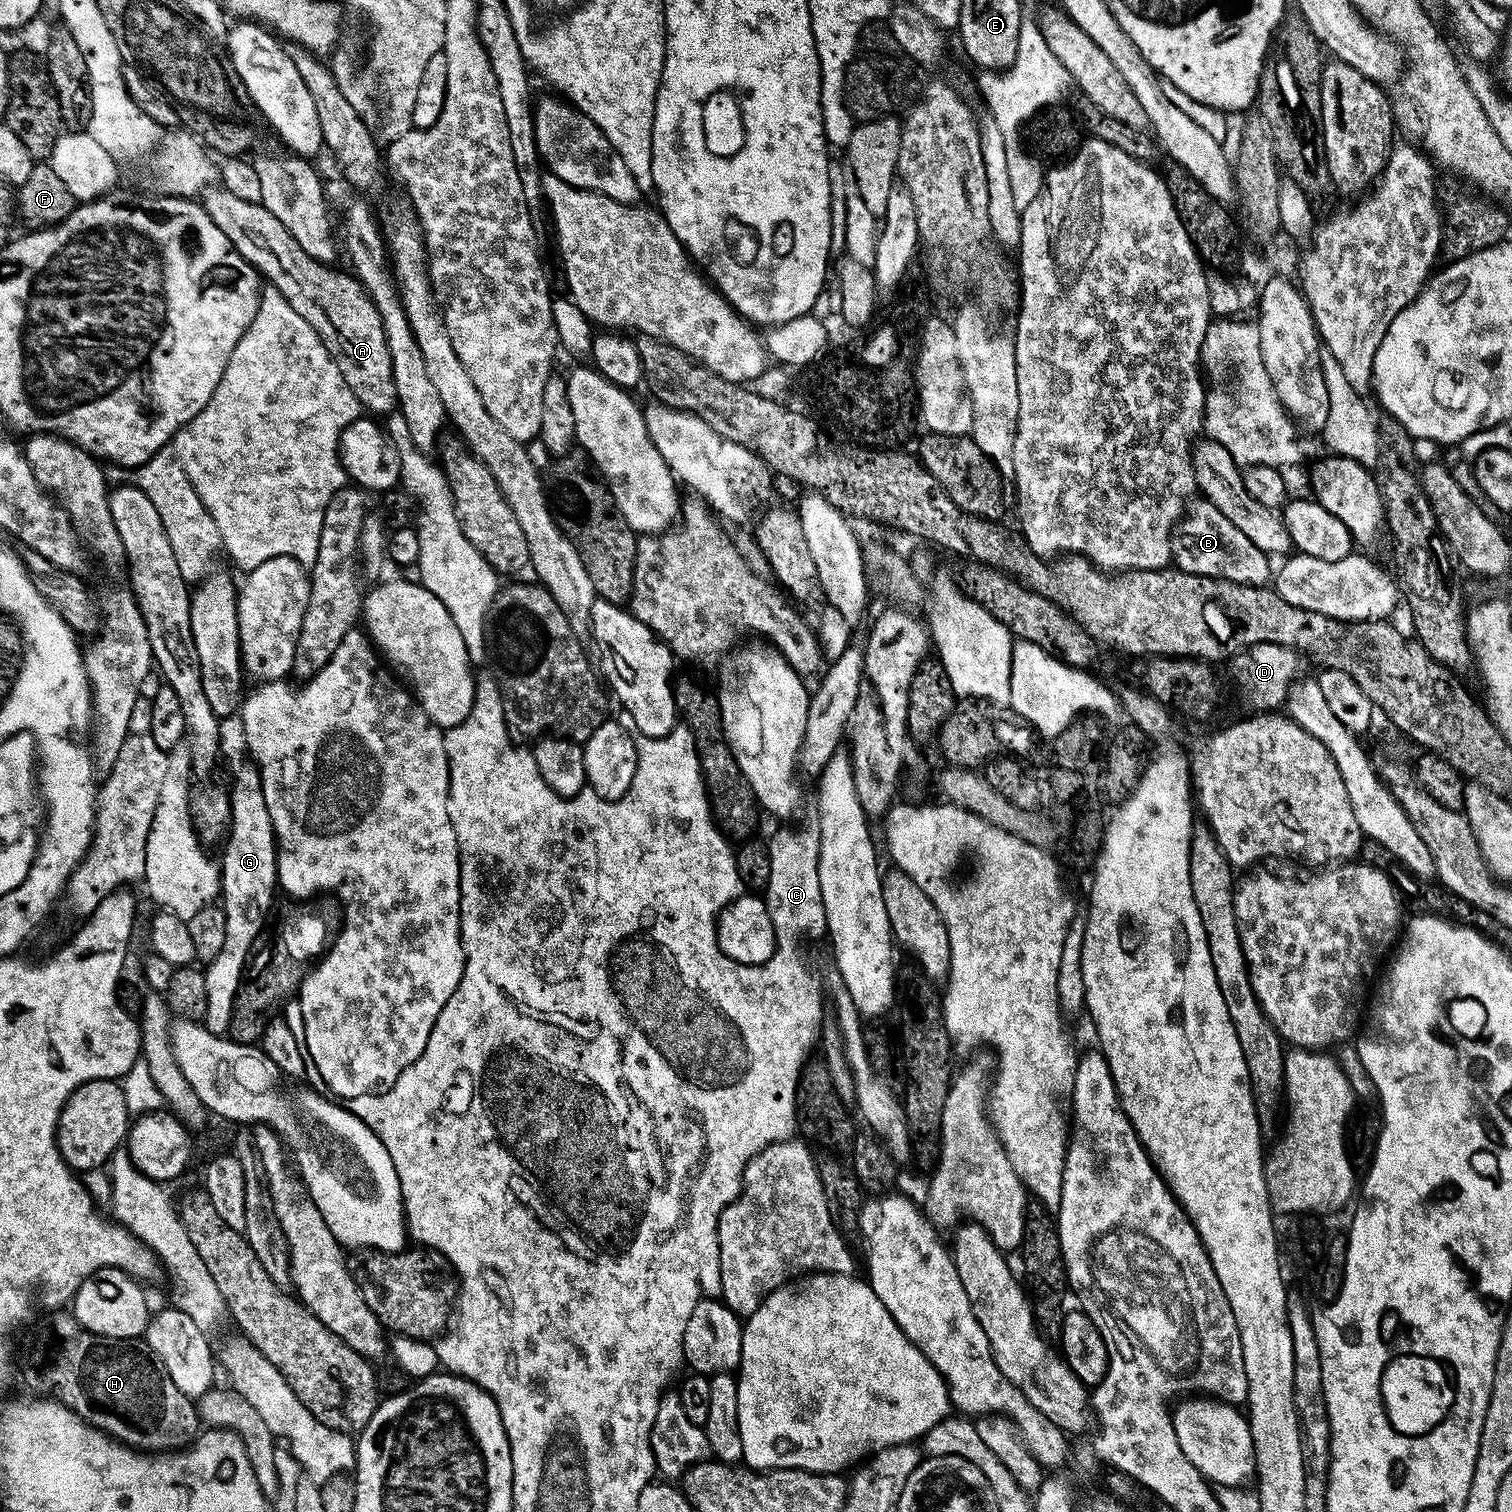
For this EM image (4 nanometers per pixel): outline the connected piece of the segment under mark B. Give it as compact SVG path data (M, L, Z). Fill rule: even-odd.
M1205 498L1197 499L1185 511L1172 538L1172 558L1181 572L1229 580L1235 584L1264 586L1274 572L1273 566L1268 565L1270 556L1250 542L1218 507Z

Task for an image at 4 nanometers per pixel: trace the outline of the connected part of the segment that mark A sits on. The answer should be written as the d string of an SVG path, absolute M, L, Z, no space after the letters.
M223 186L205 187L202 192L202 203L206 214L210 214L214 226L218 226L222 234L226 234L226 238L238 255L255 266L261 277L271 287L276 288L282 294L282 298L286 298L286 302L290 302L290 306L294 306L294 310L298 310L298 314L306 318L306 322L310 322L312 329L322 338L330 358L334 358L338 370L342 370L346 386L350 386L350 390L354 390L354 394L360 399L361 409L395 413L398 399L382 318L368 296L367 290L355 275L347 271L339 272L336 266L329 266L321 260L310 258L310 254L306 254L306 250L302 250L298 242L294 242L290 230L286 230L286 226L282 226L282 222L278 222L278 218L274 218L274 214L270 214L270 210L266 210L266 206L262 203L242 202L242 198L234 198L234 194L227 192Z

